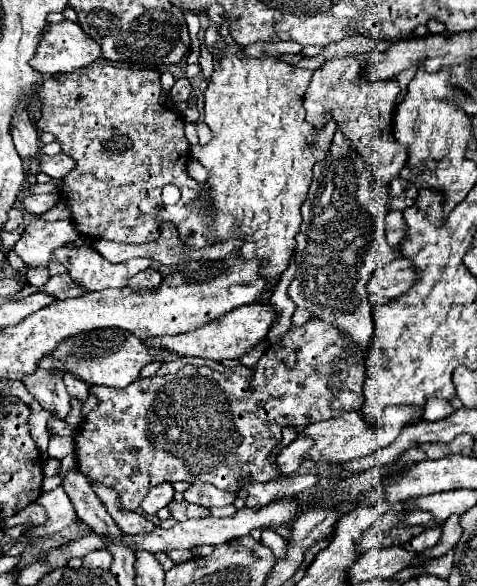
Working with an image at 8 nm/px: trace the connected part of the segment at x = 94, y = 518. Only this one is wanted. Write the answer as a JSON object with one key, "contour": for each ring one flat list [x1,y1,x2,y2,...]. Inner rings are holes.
{"contour":[[74,467,64,475,62,489,70,497,78,519,82,519,94,533,110,535,112,539,116,539,116,535,122,535,120,531,116,531,116,523,108,519,104,505,96,499,96,495,92,495,92,487,80,469]]}

